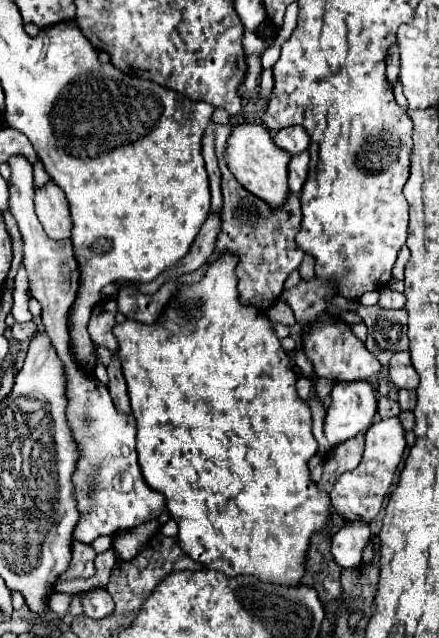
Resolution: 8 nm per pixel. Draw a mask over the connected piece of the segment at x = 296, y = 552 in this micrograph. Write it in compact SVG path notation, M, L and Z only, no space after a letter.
M221 253L209 269L203 273L201 281L183 283L177 287L177 291L167 301L161 317L155 321L155 325L143 325L135 323L131 319L119 323L113 327L113 333L117 337L117 355L123 367L123 375L129 387L131 397L131 409L137 419L137 453L139 453L139 465L143 471L143 477L147 485L167 499L167 509L171 517L179 525L179 543L181 549L195 561L203 563L207 569L223 571L229 577L235 575L255 575L261 581L271 581L279 585L299 585L303 577L303 563L309 549L309 539L313 533L321 531L327 521L331 519L329 513L329 493L323 493L317 489L315 483L309 479L307 461L317 453L317 441L311 433L311 409L309 403L303 401L297 391L297 373L293 369L291 357L281 347L281 341L275 335L275 329L267 315L253 309L253 305L243 305L239 301L237 293L237 275L235 267L239 263L239 257L233 253Z

